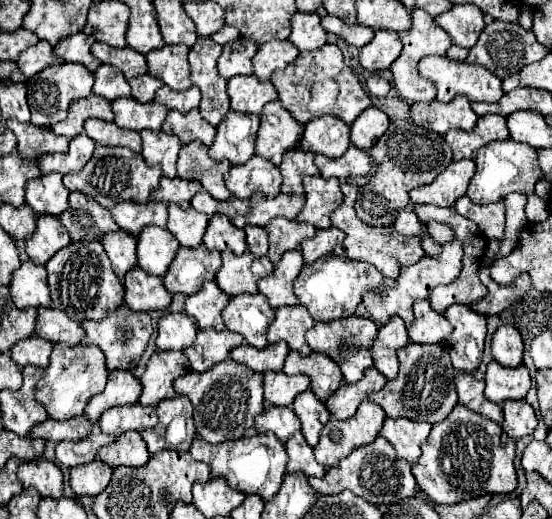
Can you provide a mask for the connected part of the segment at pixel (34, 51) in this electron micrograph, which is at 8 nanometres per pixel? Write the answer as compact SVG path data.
M40 40L36 46L30 46L28 50L24 50L20 54L18 68L22 70L22 74L26 76L26 80L30 80L40 70L44 70L44 68L48 68L52 64L60 64L60 62L64 62L64 60L54 54L52 46L46 40Z

